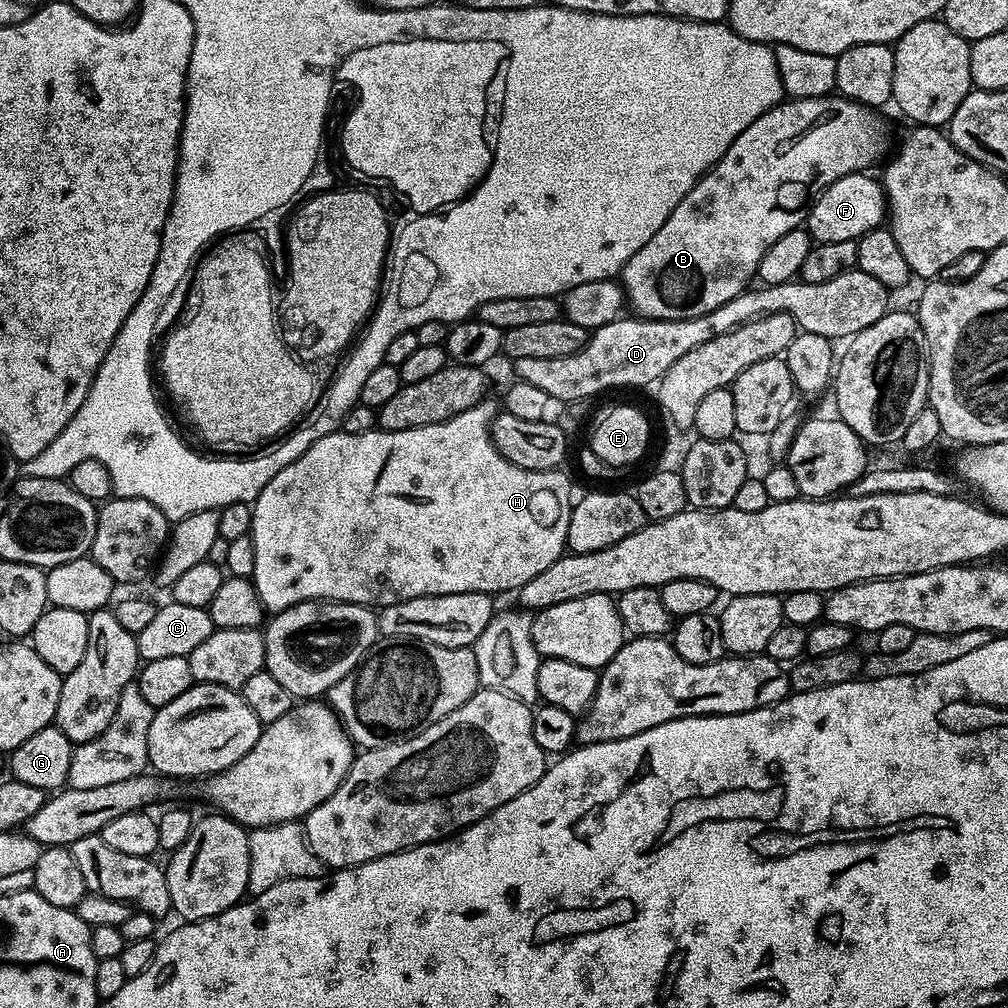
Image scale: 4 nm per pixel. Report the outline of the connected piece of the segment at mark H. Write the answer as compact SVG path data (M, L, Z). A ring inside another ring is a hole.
M485 398L472 409L434 425L418 426L397 432L373 430L366 434L346 434L342 430L337 430L328 436L318 438L309 445L302 458L290 462L286 470L274 474L274 478L270 478L270 482L266 482L266 486L260 489L258 498L252 504L250 533L254 546L254 570L250 579L252 585L256 587L256 593L265 613L284 612L304 600L383 606L419 596L438 594L462 594L481 590L515 593L523 584L530 582L530 578L542 574L542 570L546 570L550 562L565 555L570 514L574 503L572 484L568 481L564 470L535 472L514 466L514 462L502 458L500 451L492 445L490 427L497 411L497 401L495 404L492 398Z

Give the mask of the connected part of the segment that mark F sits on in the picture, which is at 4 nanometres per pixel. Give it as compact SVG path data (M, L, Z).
M864 170L846 174L813 200L808 209L806 231L815 243L857 241L885 223L886 197L883 183L877 177L875 180L868 175L872 174Z

